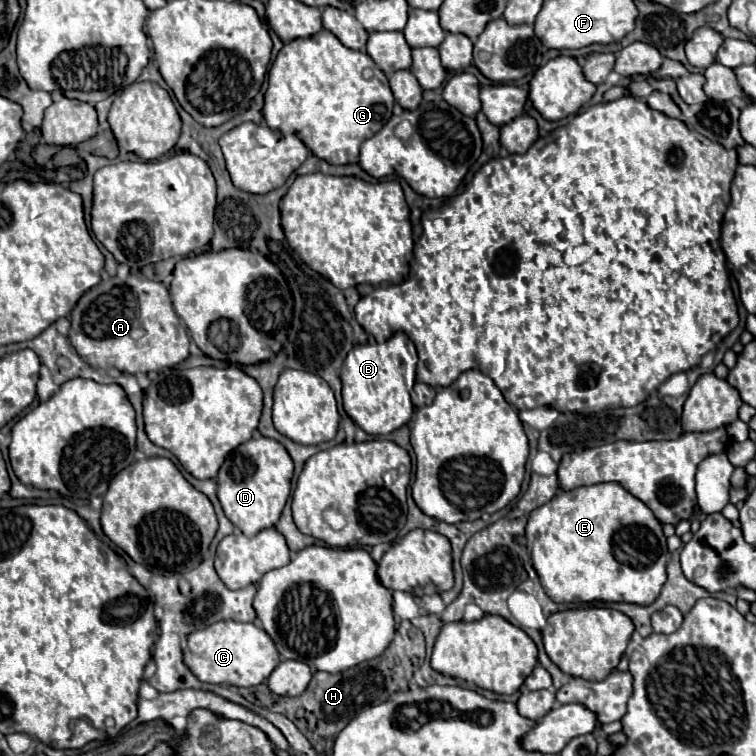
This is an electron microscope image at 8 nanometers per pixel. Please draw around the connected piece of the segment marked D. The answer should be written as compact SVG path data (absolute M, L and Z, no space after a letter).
M258 436L240 444L230 456L226 456L218 470L218 500L226 518L242 530L244 536L254 536L264 528L272 528L290 496L290 480L294 464L290 454L276 440Z

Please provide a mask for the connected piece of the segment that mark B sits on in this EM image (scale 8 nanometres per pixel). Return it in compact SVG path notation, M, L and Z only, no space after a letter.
M402 332L382 344L360 344L352 348L342 366L342 406L346 414L370 436L390 434L408 424L414 414L410 392L406 388L406 366L416 364L416 349Z

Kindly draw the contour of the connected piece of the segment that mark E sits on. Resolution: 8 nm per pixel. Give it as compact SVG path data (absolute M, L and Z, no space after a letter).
M616 482L580 486L570 492L560 490L550 502L530 514L525 538L527 548L532 548L530 556L538 578L554 602L630 602L646 606L658 598L660 588L666 582L666 562L670 552L666 548L662 524L644 502Z

